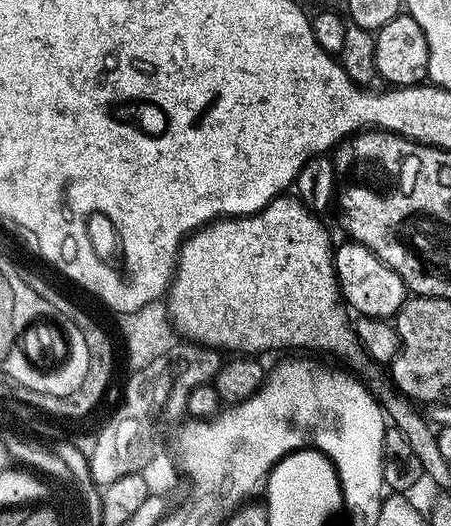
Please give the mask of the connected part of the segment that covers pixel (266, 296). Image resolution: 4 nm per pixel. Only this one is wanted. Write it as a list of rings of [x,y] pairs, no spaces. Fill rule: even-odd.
[[[283,194],[278,196],[264,210],[260,210],[251,216],[231,216],[207,224],[205,228],[186,237],[182,242],[182,249],[178,255],[178,269],[174,271],[174,281],[170,283],[168,293],[168,307],[170,309],[170,319],[174,322],[174,327],[179,333],[182,332],[187,341],[195,344],[202,344],[206,348],[217,348],[226,354],[258,354],[254,352],[278,352],[281,348],[307,348],[307,353],[322,354],[318,352],[331,352],[334,356],[347,356],[354,364],[367,363],[368,357],[366,349],[358,341],[358,333],[355,325],[350,324],[351,313],[348,305],[342,298],[342,291],[336,278],[334,269],[334,249],[335,245],[330,244],[330,232],[318,220],[319,217],[302,203],[294,194]]]

